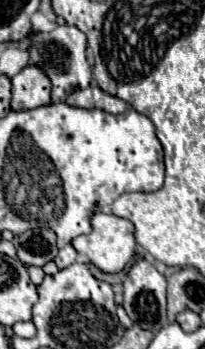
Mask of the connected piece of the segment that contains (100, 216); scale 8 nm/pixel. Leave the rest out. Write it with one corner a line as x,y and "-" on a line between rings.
96,211
92,215
92,233
72,239
72,245
102,271
118,273
134,257
134,225
114,213

